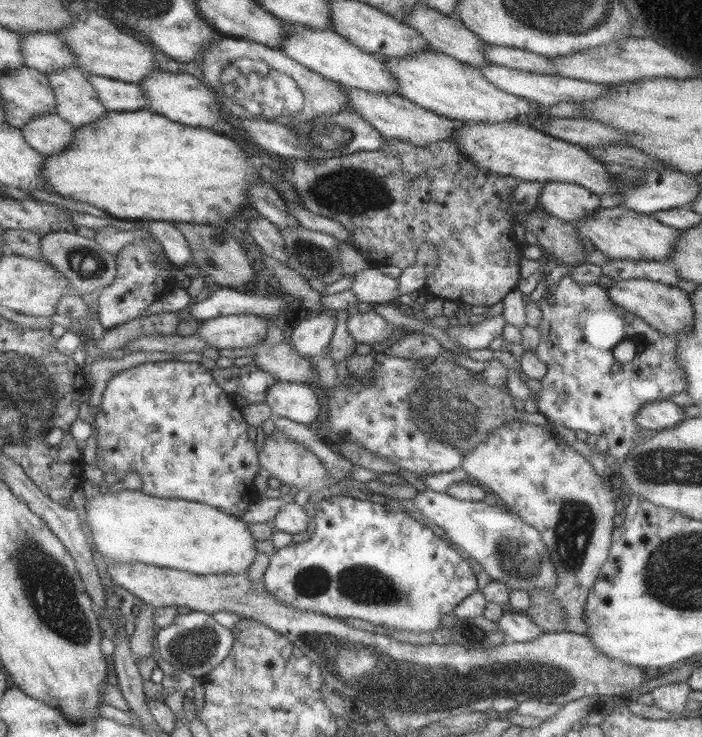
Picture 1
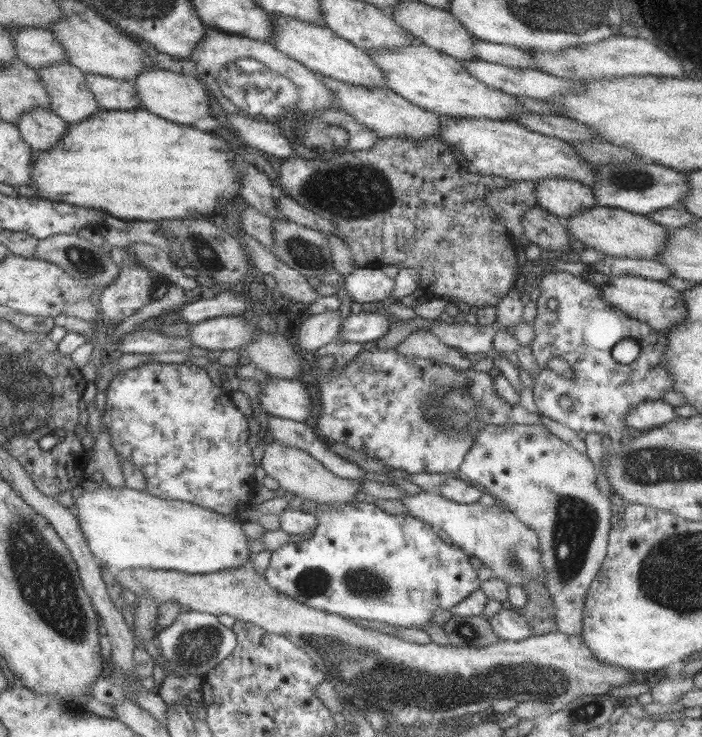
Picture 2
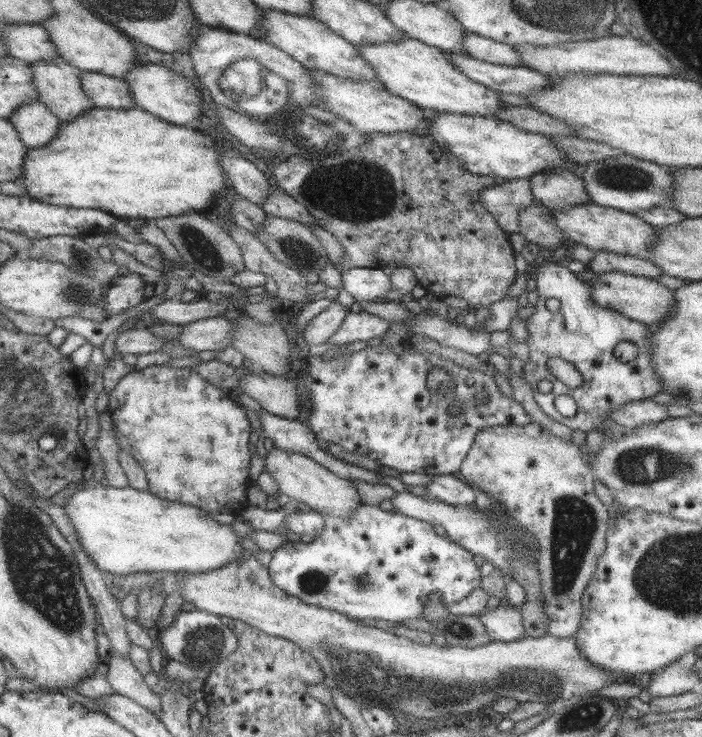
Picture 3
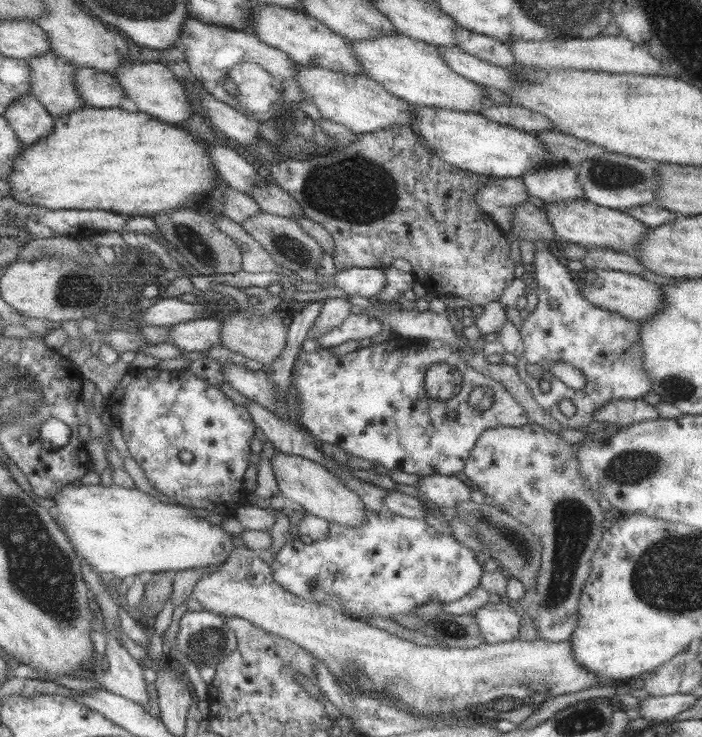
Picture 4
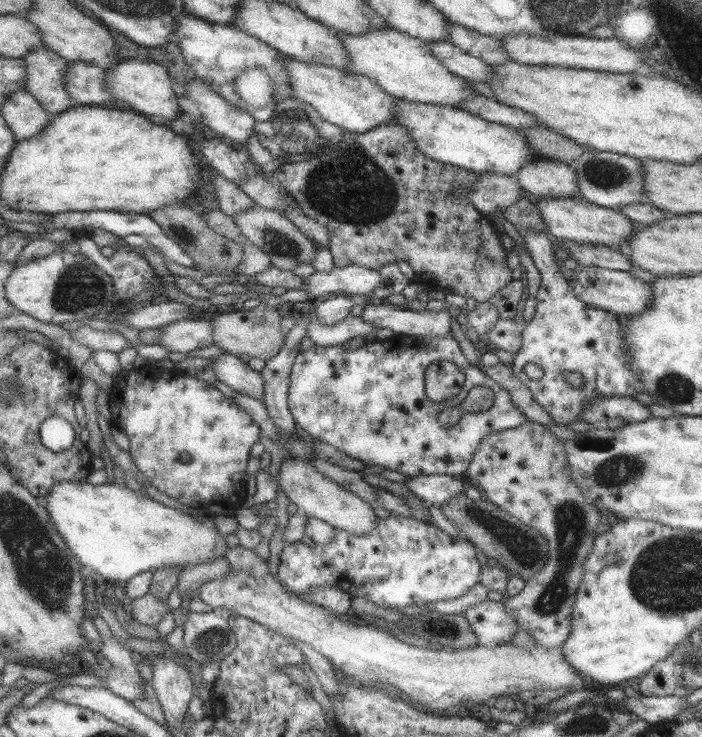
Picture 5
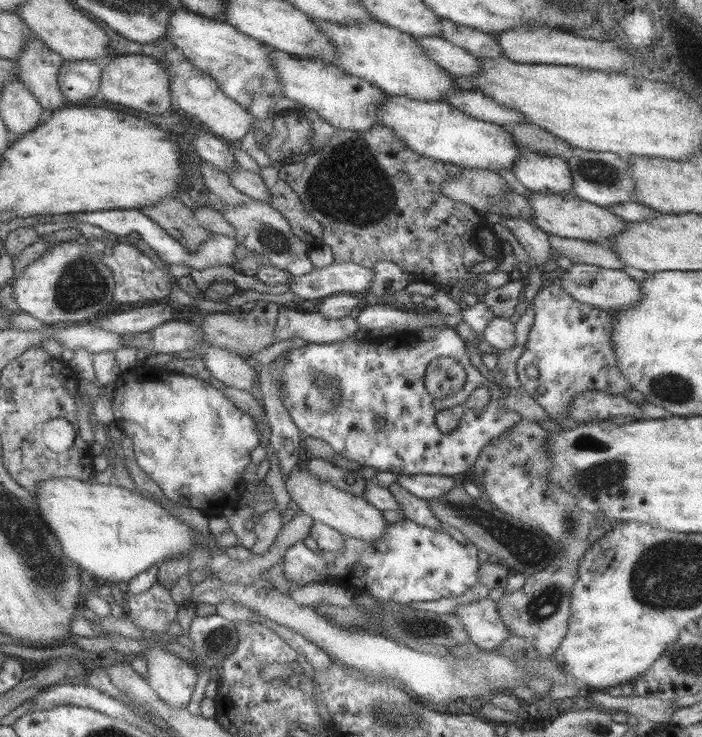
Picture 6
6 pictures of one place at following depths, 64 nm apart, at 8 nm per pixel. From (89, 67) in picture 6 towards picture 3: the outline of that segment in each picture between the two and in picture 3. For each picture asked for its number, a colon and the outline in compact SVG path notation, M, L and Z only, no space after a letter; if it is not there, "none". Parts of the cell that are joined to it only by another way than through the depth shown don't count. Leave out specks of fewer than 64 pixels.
3: M81 72L81 90L89 96L95 108L113 108L113 110L129 110L133 108L133 96L125 80L111 78L97 72Z
4: M75 66L75 90L85 106L93 108L123 108L127 106L125 92L117 84L117 80L95 68L79 68Z
5: M69 62L63 88L69 92L71 106L101 106L113 104L113 98L105 90L105 70L89 62Z

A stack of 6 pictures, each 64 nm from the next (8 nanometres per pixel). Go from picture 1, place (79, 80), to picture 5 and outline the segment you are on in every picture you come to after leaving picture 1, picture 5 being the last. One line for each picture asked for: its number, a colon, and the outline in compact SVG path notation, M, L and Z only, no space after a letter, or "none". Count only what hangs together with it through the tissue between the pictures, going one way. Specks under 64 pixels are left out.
2: M67 60L35 70L49 96L49 110L67 124L81 122L85 120L85 116L99 112L93 92L89 92L85 84L85 72L81 72Z
3: M47 58L47 60L37 60L31 62L31 78L35 84L35 92L37 92L37 102L45 104L49 108L49 112L53 116L57 116L59 120L73 120L79 114L95 108L95 104L89 100L87 94L83 94L81 90L81 70L75 68L73 64L69 64L63 58Z
4: M45 52L41 56L29 58L27 62L31 76L29 94L33 94L53 118L83 106L83 100L79 98L73 84L77 68L69 60L53 52Z
5: M47 46L31 48L25 60L25 90L47 110L51 116L71 108L69 92L63 88L63 76L69 60L61 58Z

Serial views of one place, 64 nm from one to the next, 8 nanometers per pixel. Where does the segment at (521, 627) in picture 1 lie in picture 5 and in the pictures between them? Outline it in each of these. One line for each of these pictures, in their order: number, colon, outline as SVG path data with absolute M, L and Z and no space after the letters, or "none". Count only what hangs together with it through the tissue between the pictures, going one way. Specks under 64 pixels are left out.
2: M503 606L487 622L499 640L519 642L519 640L525 640L531 636L531 630L529 630L529 624L525 622L525 618L519 614L519 610L511 608L511 606Z
3: M501 602L497 608L491 608L491 610L485 608L477 616L485 626L485 632L491 638L491 642L513 642L525 636L523 616L519 608L513 608L505 602Z
4: M501 600L499 604L487 602L467 616L475 618L475 624L483 636L483 644L503 644L519 638L521 616L507 600Z
5: M489 598L479 604L473 604L471 608L465 608L461 616L469 622L471 632L477 638L477 646L485 648L507 644L519 630L513 618L505 612L505 606Z

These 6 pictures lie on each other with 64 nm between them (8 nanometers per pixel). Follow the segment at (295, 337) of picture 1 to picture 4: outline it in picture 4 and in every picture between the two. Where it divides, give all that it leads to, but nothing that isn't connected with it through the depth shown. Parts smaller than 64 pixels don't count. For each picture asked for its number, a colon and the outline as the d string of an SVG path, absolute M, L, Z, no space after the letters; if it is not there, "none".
2: M323 312L317 316L309 316L297 334L299 346L305 350L317 350L329 342L335 342L339 328L341 328L341 312Z
3: M331 300L329 306L325 306L323 312L319 312L303 330L303 340L307 344L325 344L345 322L347 308L339 304L339 300Z
4: M327 298L321 304L321 310L317 314L317 318L311 324L311 330L307 334L307 338L315 338L317 332L329 332L337 326L341 326L345 322L345 318L351 314L351 304L349 300L343 298Z

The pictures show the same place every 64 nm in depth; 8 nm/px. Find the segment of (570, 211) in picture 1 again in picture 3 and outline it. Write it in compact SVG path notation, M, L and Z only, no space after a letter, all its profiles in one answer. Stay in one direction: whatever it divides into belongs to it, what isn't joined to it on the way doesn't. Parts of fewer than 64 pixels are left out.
M571 170L543 172L527 178L531 184L531 194L543 204L545 210L569 208L573 204L589 202L583 178Z

